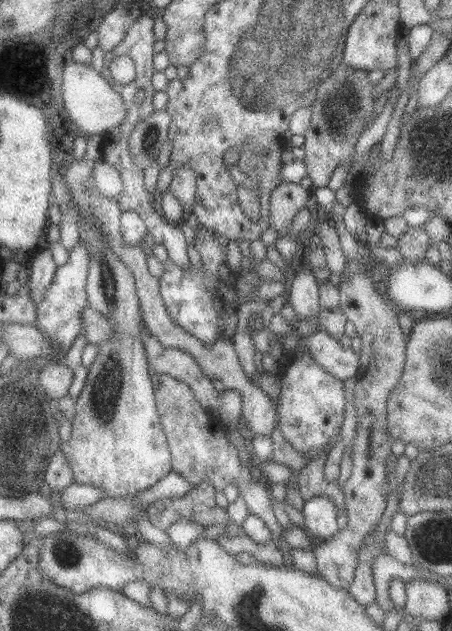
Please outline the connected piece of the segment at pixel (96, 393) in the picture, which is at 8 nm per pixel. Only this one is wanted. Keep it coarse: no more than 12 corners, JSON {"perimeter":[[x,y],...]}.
{"perimeter":[[69,195],[87,307],[111,339],[58,451],[74,484],[136,496],[171,472],[133,275]]}

